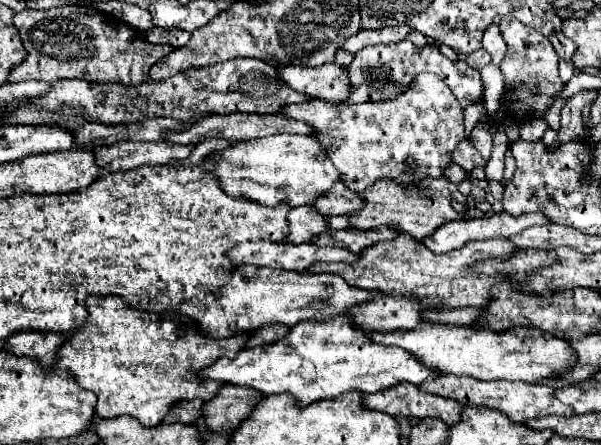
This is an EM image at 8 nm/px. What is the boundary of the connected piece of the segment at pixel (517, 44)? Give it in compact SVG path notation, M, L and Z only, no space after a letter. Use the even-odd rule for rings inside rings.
M505 16L499 24L501 34L507 42L507 54L501 60L501 72L505 78L503 102L509 104L509 116L513 120L533 120L545 116L547 108L555 102L555 98L563 90L563 82L557 72L559 56L553 50L553 44L533 28L527 28L519 20Z

